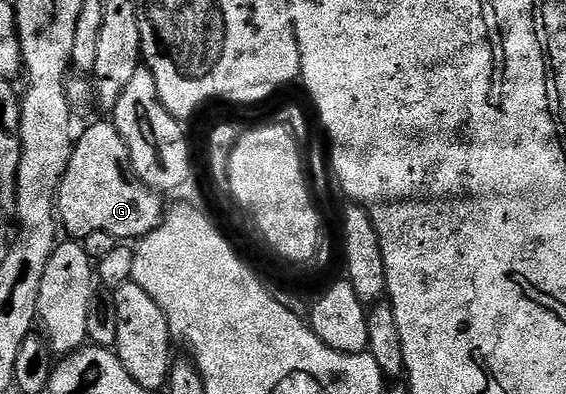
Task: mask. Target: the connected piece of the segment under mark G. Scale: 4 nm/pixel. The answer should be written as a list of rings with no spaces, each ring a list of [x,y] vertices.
[[[114,123],[91,124],[83,132],[83,137],[74,141],[69,158],[69,166],[65,170],[63,179],[59,182],[57,193],[57,216],[61,221],[61,228],[68,232],[68,237],[76,241],[83,241],[85,237],[94,232],[104,232],[114,236],[119,242],[138,242],[150,234],[159,223],[163,221],[165,207],[164,197],[160,193],[151,191],[138,179],[129,177],[127,160],[127,147],[119,136]]]

